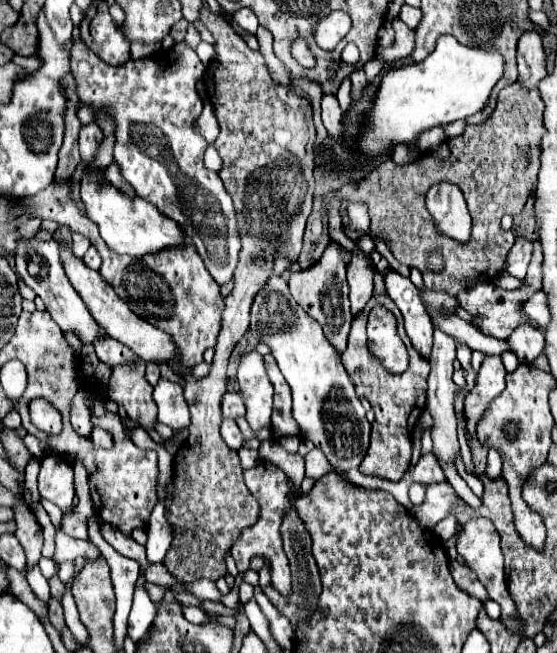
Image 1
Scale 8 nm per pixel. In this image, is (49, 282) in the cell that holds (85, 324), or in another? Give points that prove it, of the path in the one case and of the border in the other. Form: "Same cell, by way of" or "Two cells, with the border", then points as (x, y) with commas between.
Same cell, by way of (59, 287)

